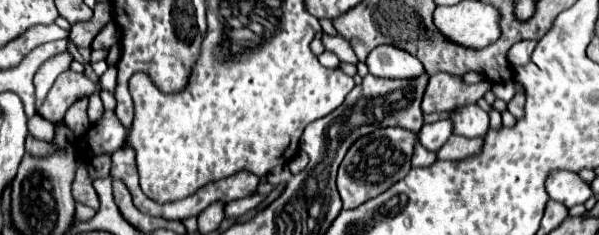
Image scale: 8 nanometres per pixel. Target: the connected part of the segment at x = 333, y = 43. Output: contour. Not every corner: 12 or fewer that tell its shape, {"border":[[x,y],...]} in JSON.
{"border":[[323,33],[325,50],[344,63],[358,63],[352,47],[341,36]]}

